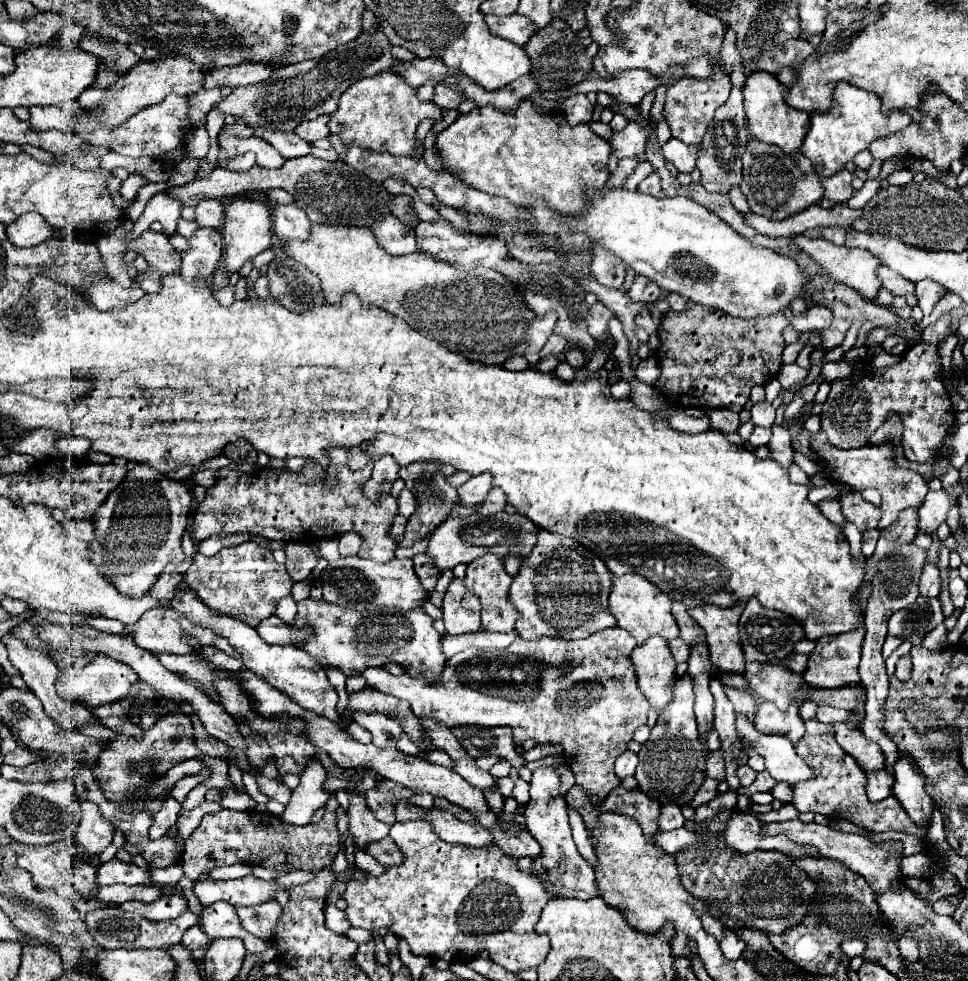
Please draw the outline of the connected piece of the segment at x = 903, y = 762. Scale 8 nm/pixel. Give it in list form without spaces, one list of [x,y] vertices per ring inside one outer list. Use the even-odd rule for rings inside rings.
[[[901,756],[901,760],[895,764],[893,796],[901,802],[901,806],[911,816],[911,820],[915,820],[915,824],[931,824],[935,804],[925,792],[923,774],[907,756]]]

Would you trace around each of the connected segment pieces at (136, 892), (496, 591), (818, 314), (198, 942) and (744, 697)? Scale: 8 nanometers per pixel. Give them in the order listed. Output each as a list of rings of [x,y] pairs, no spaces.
[[[113,884],[113,886],[101,886],[95,894],[95,902],[107,902],[107,904],[123,904],[127,900],[139,900],[139,902],[153,902],[161,898],[161,894],[171,894],[171,890],[161,890],[159,886],[125,886],[125,884]]]
[[[485,554],[481,558],[477,558],[475,562],[471,562],[467,566],[467,576],[465,576],[465,586],[471,594],[479,596],[481,600],[481,624],[485,630],[489,632],[509,632],[513,630],[513,624],[515,620],[519,618],[519,612],[515,610],[515,606],[511,604],[511,600],[507,600],[507,592],[509,592],[509,586],[511,586],[511,580],[513,576],[509,576],[505,572],[505,566],[503,566],[503,560],[495,554]]]
[[[811,306],[807,308],[805,314],[797,314],[793,316],[791,324],[799,330],[799,332],[807,332],[807,330],[823,330],[829,328],[833,320],[833,314],[829,308],[825,306]]]
[[[197,924],[195,928],[191,928],[191,930],[187,930],[185,934],[183,934],[183,940],[181,940],[181,944],[187,948],[187,950],[197,950],[197,948],[207,948],[209,946],[209,942],[211,942],[211,938],[201,930],[201,926]]]
[[[725,686],[725,694],[727,694],[727,698],[735,704],[735,708],[739,710],[739,712],[743,712],[743,714],[747,714],[747,718],[749,720],[753,720],[755,718],[755,700],[753,700],[753,696],[749,694],[749,692],[741,692],[741,690],[735,690],[735,688],[731,688],[731,686]]]

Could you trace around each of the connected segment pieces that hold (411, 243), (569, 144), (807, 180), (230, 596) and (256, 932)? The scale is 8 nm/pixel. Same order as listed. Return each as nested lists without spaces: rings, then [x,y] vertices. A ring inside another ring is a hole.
[[[393,214],[373,222],[371,232],[373,232],[377,244],[381,244],[393,256],[417,252],[415,232],[407,232],[405,226],[399,222],[399,218]]]
[[[523,100],[519,108],[509,114],[491,106],[473,108],[471,112],[461,114],[449,128],[445,128],[437,136],[435,146],[439,148],[439,162],[449,174],[457,176],[471,188],[483,190],[491,196],[503,196],[521,208],[531,206],[537,198],[545,198],[551,208],[559,210],[561,214],[583,212],[585,188],[603,188],[609,178],[607,160],[611,154],[611,144],[591,132],[587,124],[569,126],[559,112],[541,116],[535,102],[531,100]]]
[[[751,140],[743,154],[743,182],[741,192],[747,196],[755,214],[771,220],[785,220],[823,198],[823,184],[813,172],[811,162],[801,154],[785,154],[773,144]]]
[[[243,542],[235,548],[223,548],[219,554],[211,558],[195,554],[189,570],[185,572],[185,582],[205,604],[223,614],[239,618],[251,624],[253,628],[275,612],[277,600],[291,594],[293,586],[293,580],[287,574],[285,566],[277,564],[273,560],[273,554],[269,550],[261,550],[261,546],[257,546],[255,542]],[[235,578],[237,582],[233,582]]]
[[[269,900],[267,904],[259,904],[255,908],[237,908],[237,914],[247,932],[257,938],[269,940],[281,916],[281,906],[277,904],[277,900]]]

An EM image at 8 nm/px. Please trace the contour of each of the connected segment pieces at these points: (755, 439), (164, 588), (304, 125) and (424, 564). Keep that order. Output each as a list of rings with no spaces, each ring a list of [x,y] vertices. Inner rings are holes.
[[[755,426],[751,438],[749,438],[749,444],[759,448],[759,446],[765,446],[769,444],[769,438],[771,438],[771,428],[761,428],[761,426]]]
[[[171,564],[159,578],[159,582],[155,584],[155,588],[151,588],[151,596],[155,596],[163,608],[167,608],[169,600],[173,598],[175,590],[183,586],[183,576],[177,574],[177,566]]]
[[[317,116],[315,120],[309,120],[309,122],[301,122],[297,128],[295,128],[295,134],[301,136],[303,140],[307,142],[315,142],[319,138],[327,138],[329,136],[329,116]]]
[[[417,554],[413,556],[413,566],[415,566],[415,572],[419,576],[419,580],[423,582],[423,586],[433,592],[435,590],[435,584],[441,576],[439,568],[435,568],[435,564],[431,564],[431,560],[427,560],[427,554]]]

